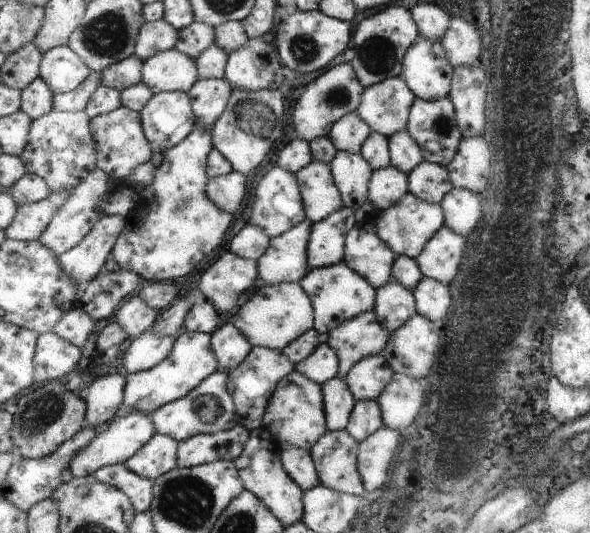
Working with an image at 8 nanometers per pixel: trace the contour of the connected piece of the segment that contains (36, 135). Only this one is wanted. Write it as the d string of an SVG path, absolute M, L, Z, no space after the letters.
M54 109L33 122L30 132L30 143L21 155L30 174L38 174L49 183L54 193L70 192L76 189L96 169L98 165L98 144L93 130L93 117L86 112L62 112Z

